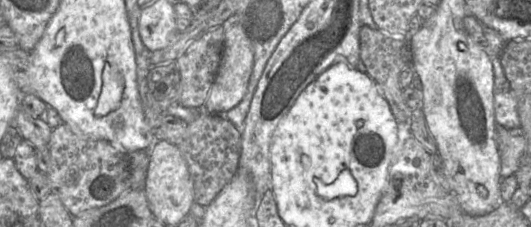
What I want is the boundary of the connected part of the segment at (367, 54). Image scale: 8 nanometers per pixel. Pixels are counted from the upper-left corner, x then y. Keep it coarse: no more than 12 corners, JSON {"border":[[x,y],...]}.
{"border":[[362,25],[360,60],[398,123],[411,110],[399,84],[409,36]]}

